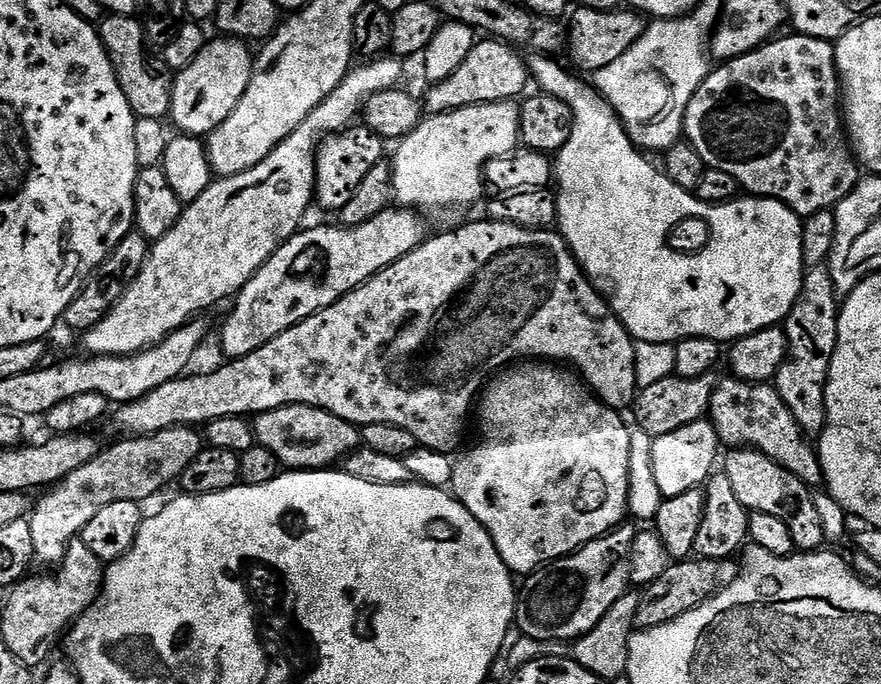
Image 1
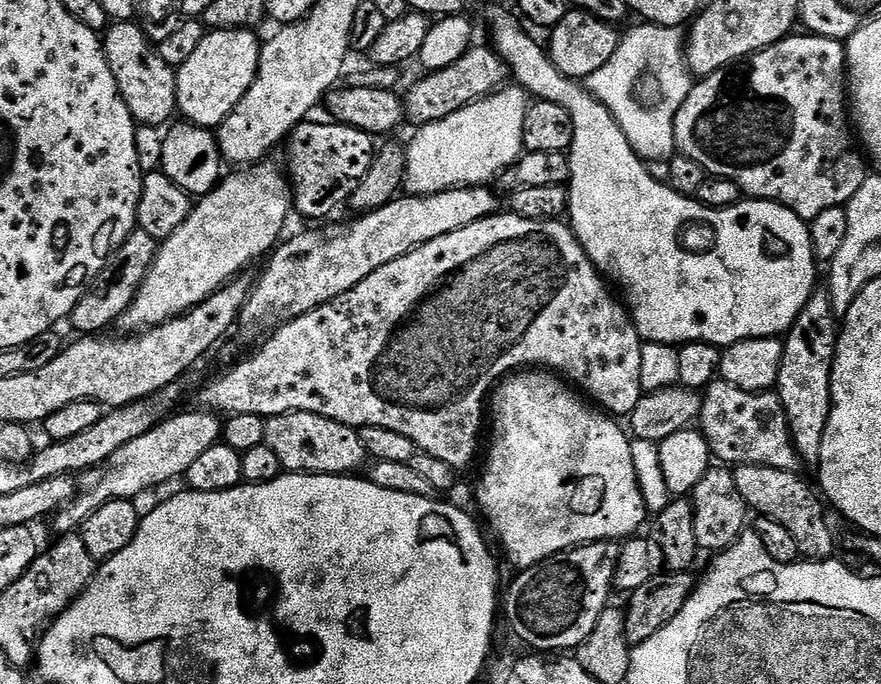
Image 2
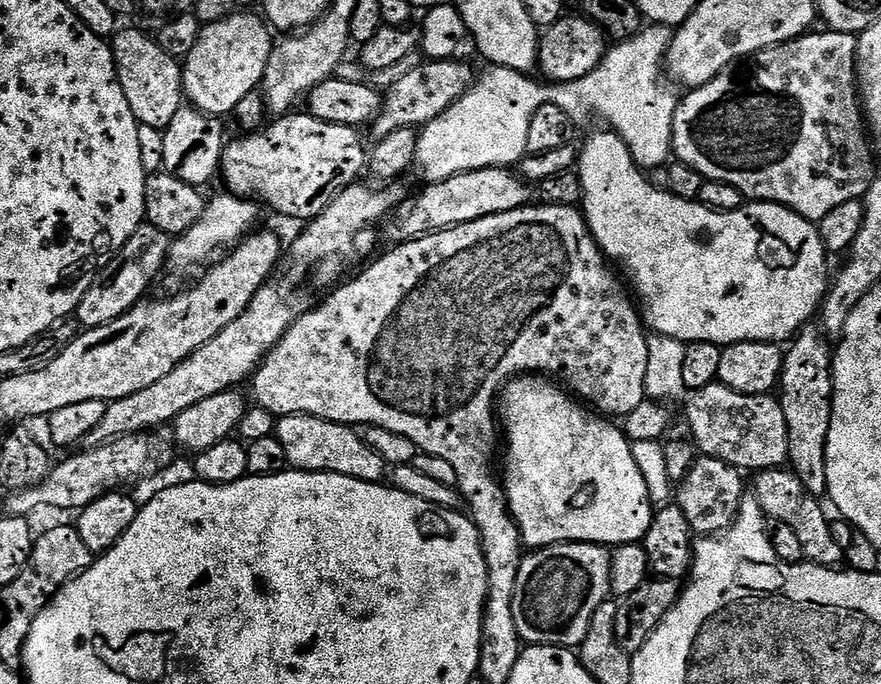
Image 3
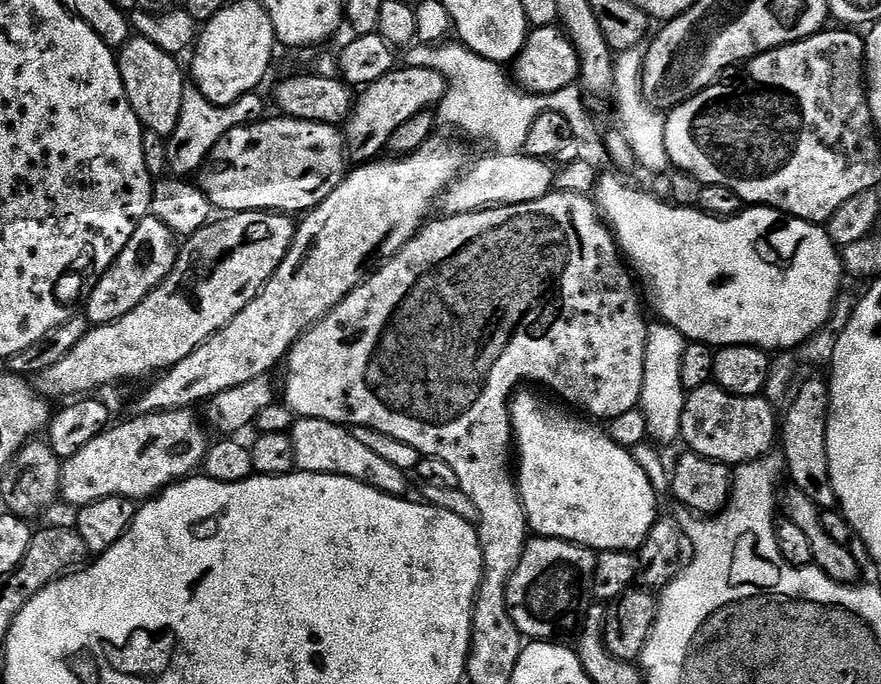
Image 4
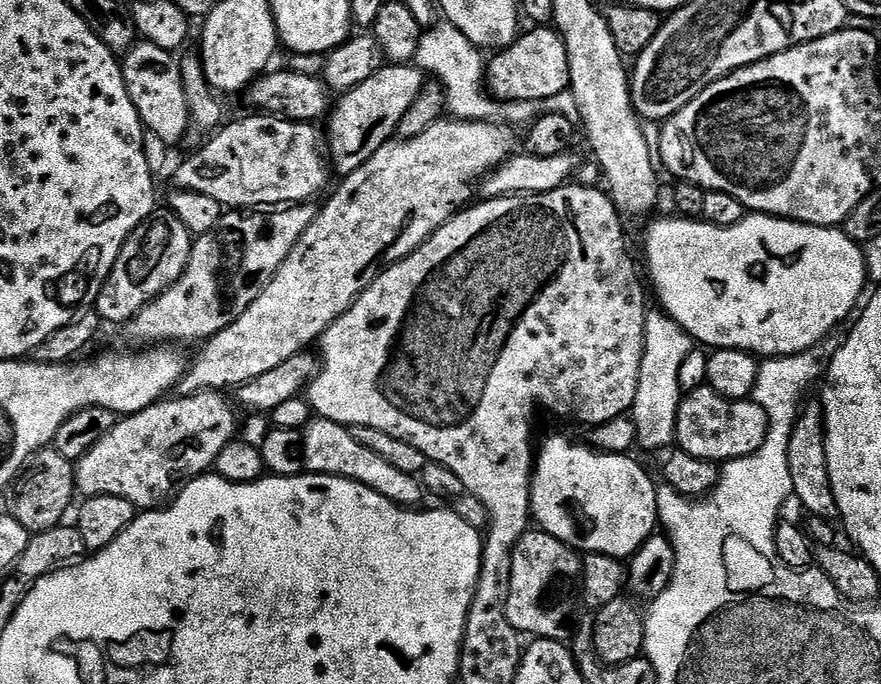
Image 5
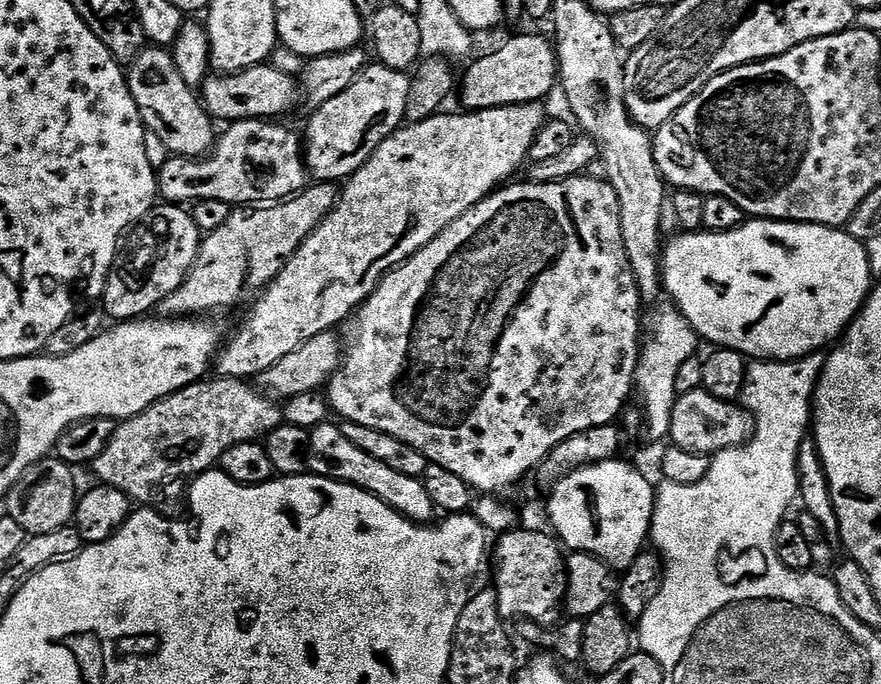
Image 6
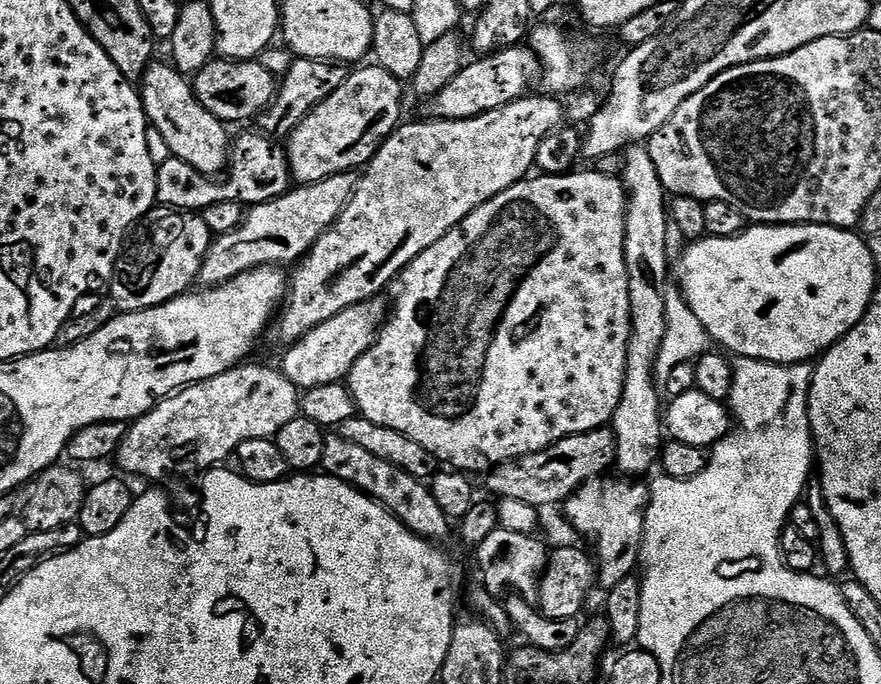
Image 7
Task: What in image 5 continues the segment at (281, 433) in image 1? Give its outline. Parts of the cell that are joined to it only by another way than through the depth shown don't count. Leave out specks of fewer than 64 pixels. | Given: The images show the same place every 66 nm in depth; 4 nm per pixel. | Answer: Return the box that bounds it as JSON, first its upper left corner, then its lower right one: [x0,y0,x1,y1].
[302,418,426,506]

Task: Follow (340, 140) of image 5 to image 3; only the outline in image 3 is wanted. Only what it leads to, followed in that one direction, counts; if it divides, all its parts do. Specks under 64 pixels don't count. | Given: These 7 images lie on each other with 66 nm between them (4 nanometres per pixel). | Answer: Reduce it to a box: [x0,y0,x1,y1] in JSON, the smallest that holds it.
[374,58,474,137]

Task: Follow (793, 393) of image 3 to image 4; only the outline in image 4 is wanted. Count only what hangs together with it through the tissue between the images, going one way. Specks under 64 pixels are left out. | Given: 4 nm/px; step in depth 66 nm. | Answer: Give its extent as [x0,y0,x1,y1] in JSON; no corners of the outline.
[778,379,837,510]

